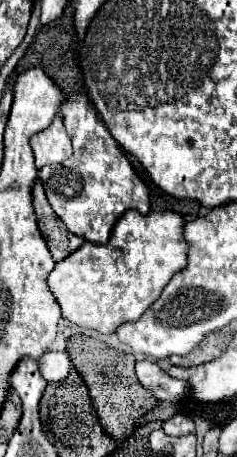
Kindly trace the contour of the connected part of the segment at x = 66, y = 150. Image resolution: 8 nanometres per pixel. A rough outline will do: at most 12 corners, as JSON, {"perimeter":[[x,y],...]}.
{"perimeter":[[57,116],[31,136],[37,168],[61,164],[73,150]]}

